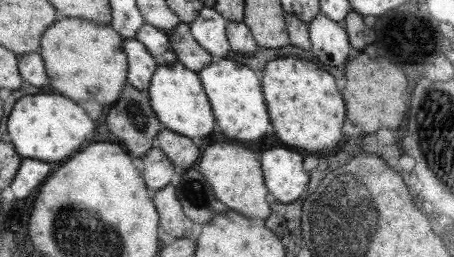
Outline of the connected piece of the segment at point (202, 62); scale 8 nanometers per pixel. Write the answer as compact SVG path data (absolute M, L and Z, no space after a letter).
M179 23L165 33L169 36L169 44L178 61L186 66L186 69L198 72L213 62L214 57L192 37L188 24Z

